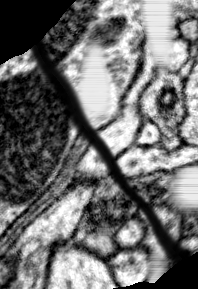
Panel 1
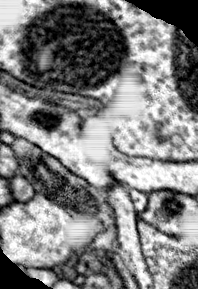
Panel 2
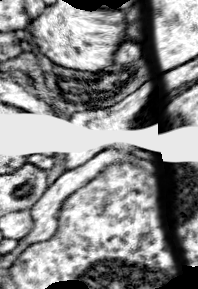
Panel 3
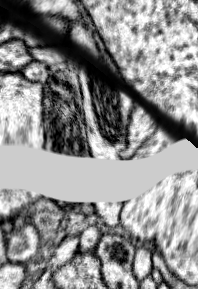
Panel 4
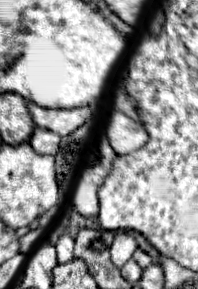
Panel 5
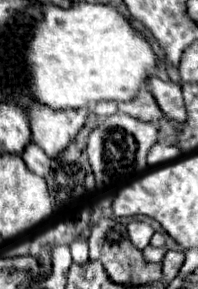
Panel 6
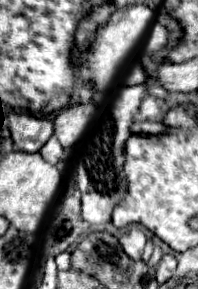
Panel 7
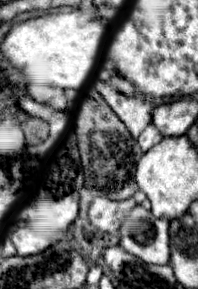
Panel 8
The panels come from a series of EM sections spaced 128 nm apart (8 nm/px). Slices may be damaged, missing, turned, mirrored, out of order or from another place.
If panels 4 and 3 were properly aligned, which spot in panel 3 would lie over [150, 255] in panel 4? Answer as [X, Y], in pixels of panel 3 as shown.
[29, 230]

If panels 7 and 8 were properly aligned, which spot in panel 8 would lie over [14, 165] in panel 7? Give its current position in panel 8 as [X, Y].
[191, 145]

